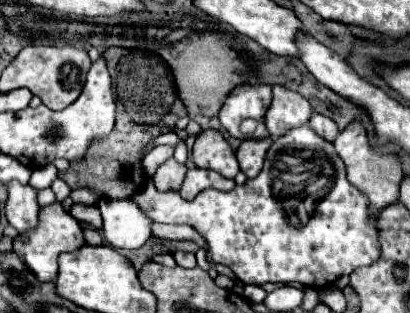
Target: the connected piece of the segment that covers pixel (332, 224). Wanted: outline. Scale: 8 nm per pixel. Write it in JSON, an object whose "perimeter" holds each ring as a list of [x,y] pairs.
{"perimeter":[[[307,125],[303,127],[297,127],[297,129],[291,129],[289,133],[285,133],[283,137],[277,137],[267,155],[265,155],[265,163],[263,163],[263,169],[259,171],[259,175],[255,179],[247,179],[243,185],[237,185],[235,189],[231,191],[217,191],[217,189],[205,189],[201,191],[193,201],[187,201],[183,199],[179,193],[157,193],[157,189],[153,189],[153,183],[147,181],[143,189],[139,189],[137,195],[133,195],[133,199],[141,205],[141,209],[145,209],[153,221],[157,223],[173,223],[173,225],[191,225],[205,241],[207,241],[207,263],[209,263],[209,275],[211,277],[217,277],[217,265],[227,265],[241,283],[249,285],[263,285],[263,283],[299,283],[299,285],[305,285],[305,287],[313,287],[313,289],[323,289],[331,283],[335,283],[339,277],[343,275],[349,275],[353,269],[357,267],[363,267],[363,265],[373,265],[379,255],[381,255],[381,245],[379,245],[379,229],[377,229],[377,217],[373,217],[369,213],[369,201],[365,197],[365,193],[361,193],[355,185],[349,183],[347,179],[347,173],[345,173],[345,165],[341,161],[341,157],[337,155],[335,147],[331,141],[325,141],[323,137],[319,137],[313,129],[309,129]]]}

